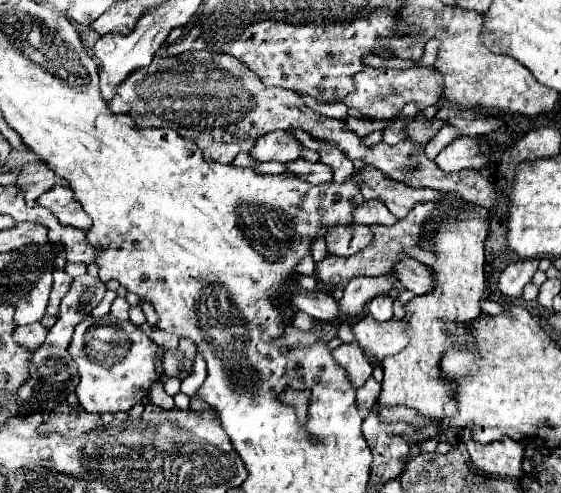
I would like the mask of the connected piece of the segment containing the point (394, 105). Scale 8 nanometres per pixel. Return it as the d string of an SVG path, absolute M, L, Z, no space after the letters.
M411 67L411 69L365 69L355 75L355 91L341 99L347 107L359 109L371 119L391 119L411 101L423 111L439 101L439 73L435 67Z

